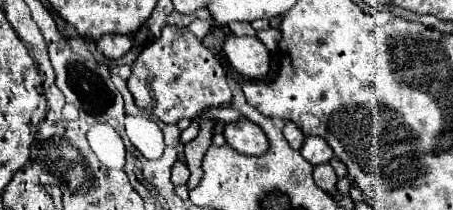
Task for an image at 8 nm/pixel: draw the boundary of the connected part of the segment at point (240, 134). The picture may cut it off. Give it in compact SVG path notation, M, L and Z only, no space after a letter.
M247 118L229 122L223 130L223 136L231 148L247 156L261 156L263 152L267 152L267 146L269 146L263 130L259 130L259 126L255 126Z

